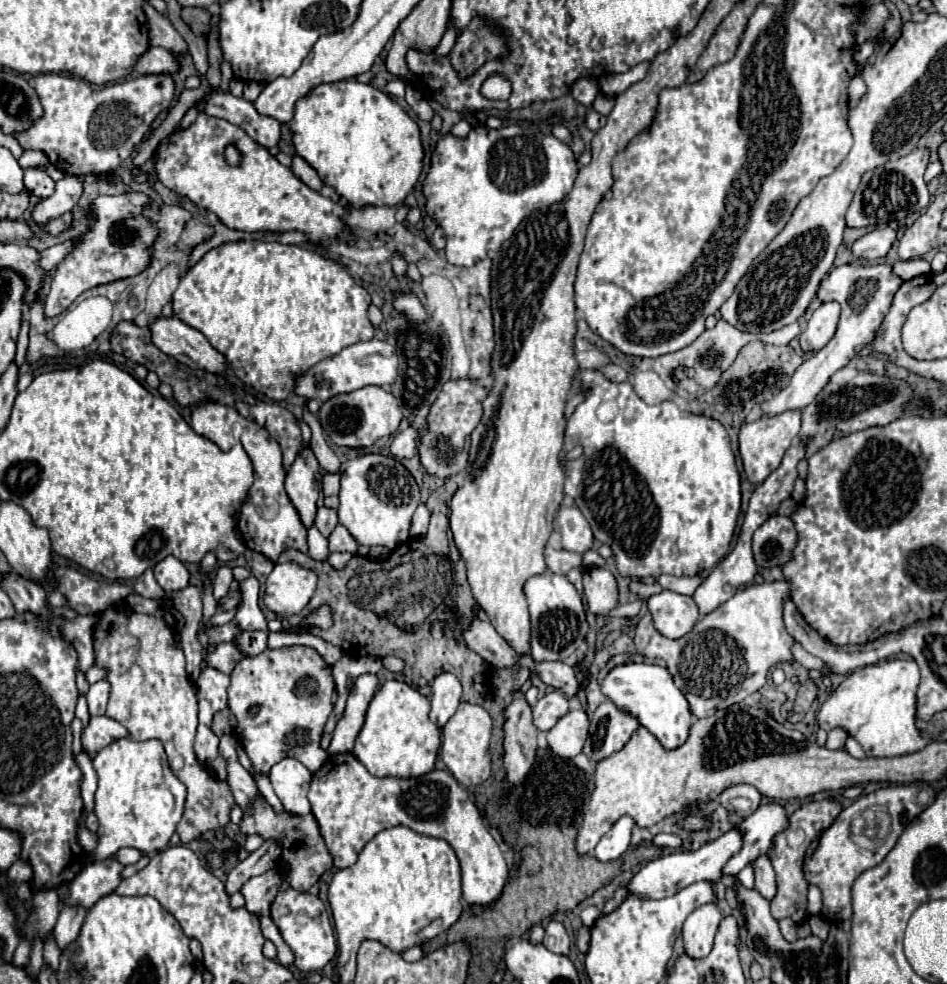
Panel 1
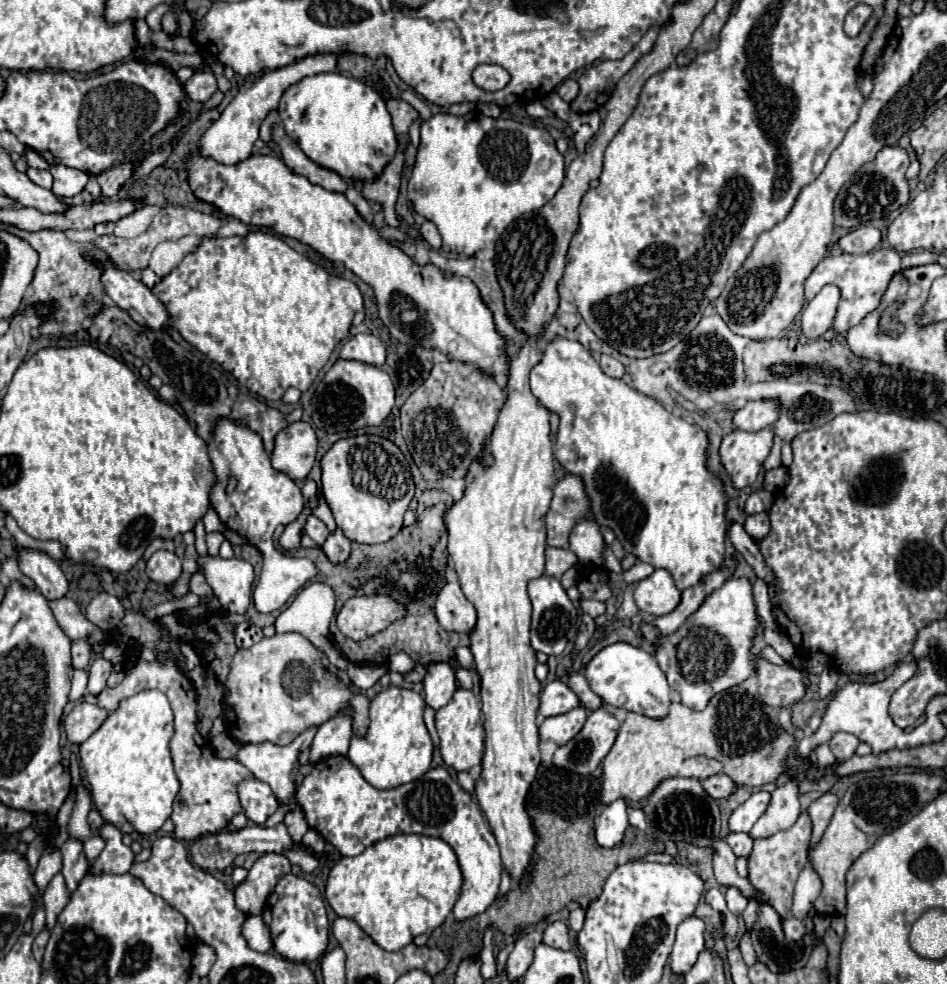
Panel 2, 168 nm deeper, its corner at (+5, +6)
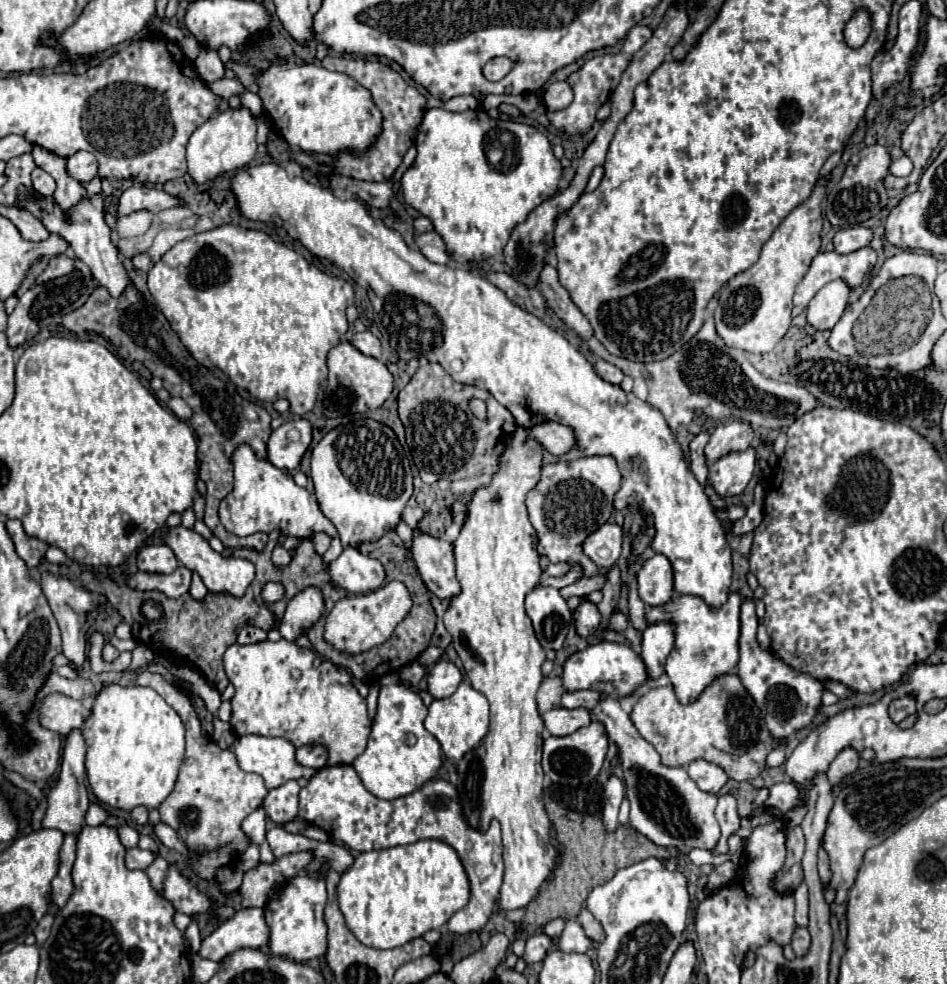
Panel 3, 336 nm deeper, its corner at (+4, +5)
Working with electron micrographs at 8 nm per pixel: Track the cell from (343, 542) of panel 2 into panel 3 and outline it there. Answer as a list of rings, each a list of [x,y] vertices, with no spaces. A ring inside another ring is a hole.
[[[347,548],[335,562],[329,564],[329,576],[343,590],[365,594],[369,590],[381,588],[385,580],[385,570],[381,562],[363,556],[355,548]]]

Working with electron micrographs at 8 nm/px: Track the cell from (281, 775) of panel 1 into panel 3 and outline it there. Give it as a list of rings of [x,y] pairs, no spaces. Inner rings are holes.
[[[239,736],[233,742],[233,752],[237,756],[237,762],[243,772],[253,772],[259,774],[265,780],[267,788],[277,788],[283,786],[287,780],[297,780],[297,778],[311,778],[316,769],[304,767],[293,758],[295,746],[291,742],[285,742],[285,738],[267,738],[267,736]]]

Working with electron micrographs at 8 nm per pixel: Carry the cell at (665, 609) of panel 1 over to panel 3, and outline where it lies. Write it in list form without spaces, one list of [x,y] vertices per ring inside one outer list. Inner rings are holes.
[[[653,554],[637,572],[639,596],[649,606],[661,606],[673,596],[673,568],[667,556]]]

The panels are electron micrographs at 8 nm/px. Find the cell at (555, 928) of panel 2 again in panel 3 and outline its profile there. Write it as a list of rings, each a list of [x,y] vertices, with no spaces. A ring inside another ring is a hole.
[[[567,920],[565,930],[559,938],[559,950],[563,950],[563,952],[587,952],[589,946],[591,946],[591,940],[585,934],[585,930],[581,928],[581,924],[577,920]]]

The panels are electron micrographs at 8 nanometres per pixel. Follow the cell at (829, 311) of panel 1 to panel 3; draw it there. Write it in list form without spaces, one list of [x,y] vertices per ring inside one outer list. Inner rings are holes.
[[[833,280],[825,284],[809,302],[807,308],[809,324],[815,330],[831,330],[839,322],[843,310],[847,308],[849,294],[851,288],[845,280]]]

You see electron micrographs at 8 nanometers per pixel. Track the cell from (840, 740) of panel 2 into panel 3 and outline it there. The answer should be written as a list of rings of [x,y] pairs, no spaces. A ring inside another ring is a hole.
[[[845,748],[837,754],[837,758],[831,762],[827,770],[827,778],[831,784],[839,784],[845,776],[853,774],[859,766],[859,754],[853,748]]]

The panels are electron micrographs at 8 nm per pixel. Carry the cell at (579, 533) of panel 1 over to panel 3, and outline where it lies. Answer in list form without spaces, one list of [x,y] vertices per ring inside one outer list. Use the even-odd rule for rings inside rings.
[[[607,522],[583,542],[583,550],[601,570],[607,570],[617,564],[621,556],[621,544],[623,544],[621,526]]]

